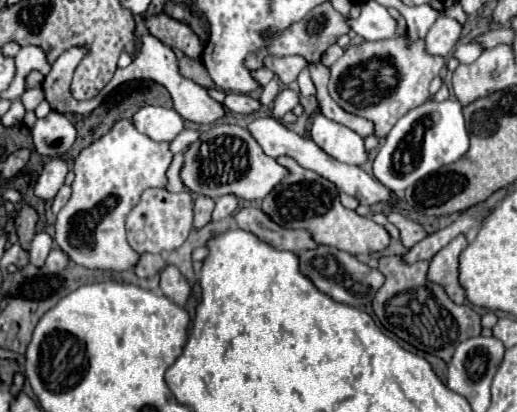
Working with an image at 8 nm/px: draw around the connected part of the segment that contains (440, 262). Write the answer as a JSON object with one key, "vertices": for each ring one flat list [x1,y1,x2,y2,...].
{"vertices":[[455,237,447,247,443,247,429,263,429,271,427,271,427,279,441,285,447,293,447,297,455,303,465,303,465,293,457,281,457,257,459,253,465,249,467,239]]}

